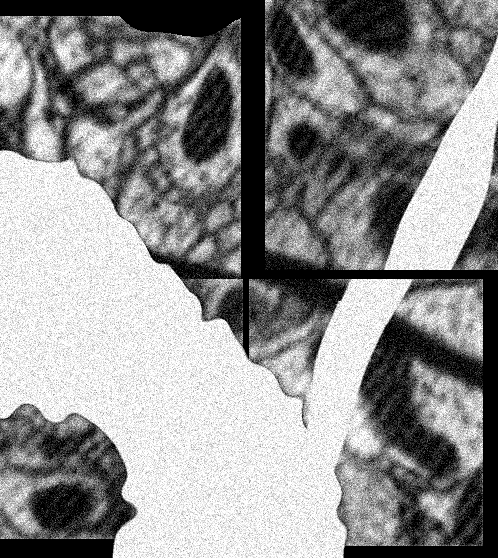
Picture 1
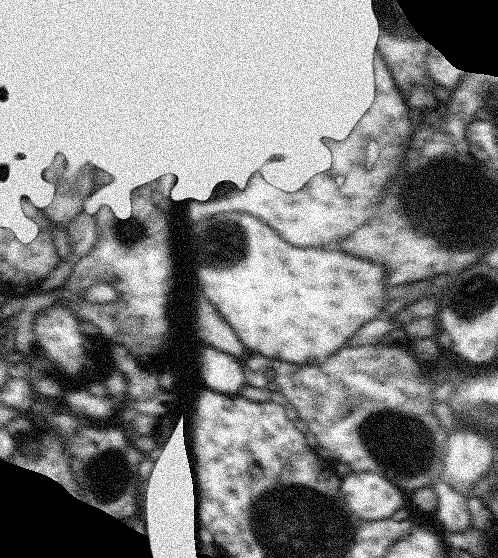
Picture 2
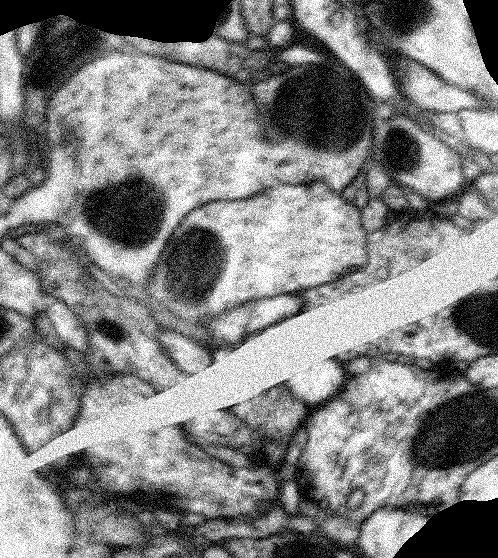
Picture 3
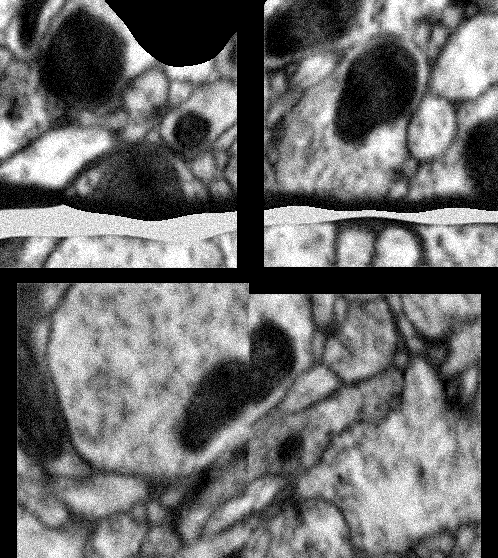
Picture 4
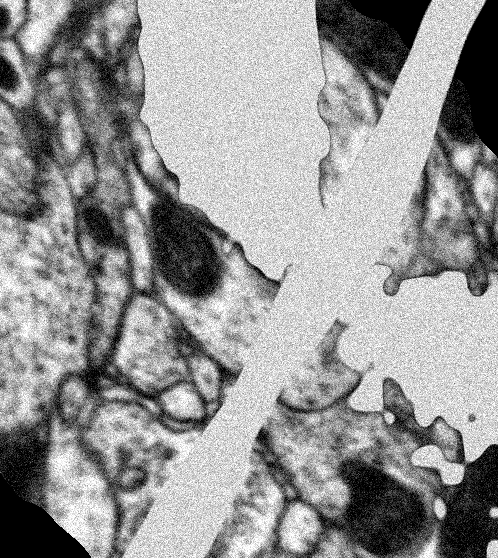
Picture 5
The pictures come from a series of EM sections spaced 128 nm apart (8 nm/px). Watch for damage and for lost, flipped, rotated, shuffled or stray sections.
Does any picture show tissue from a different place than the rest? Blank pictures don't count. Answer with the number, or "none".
none

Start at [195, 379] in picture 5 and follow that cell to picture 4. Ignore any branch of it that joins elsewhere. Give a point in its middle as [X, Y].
[354, 250]

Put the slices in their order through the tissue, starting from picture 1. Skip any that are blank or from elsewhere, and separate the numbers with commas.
1, 2, 3, 4, 5

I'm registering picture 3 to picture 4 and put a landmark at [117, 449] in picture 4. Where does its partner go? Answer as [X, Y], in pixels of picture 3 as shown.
[70, 139]

